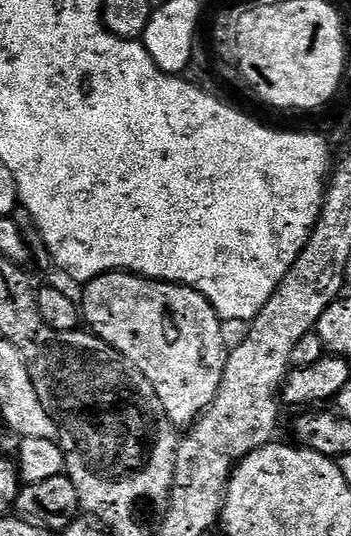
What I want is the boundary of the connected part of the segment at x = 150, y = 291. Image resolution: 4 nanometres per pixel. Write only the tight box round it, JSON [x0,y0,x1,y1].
[82,271,230,429]

